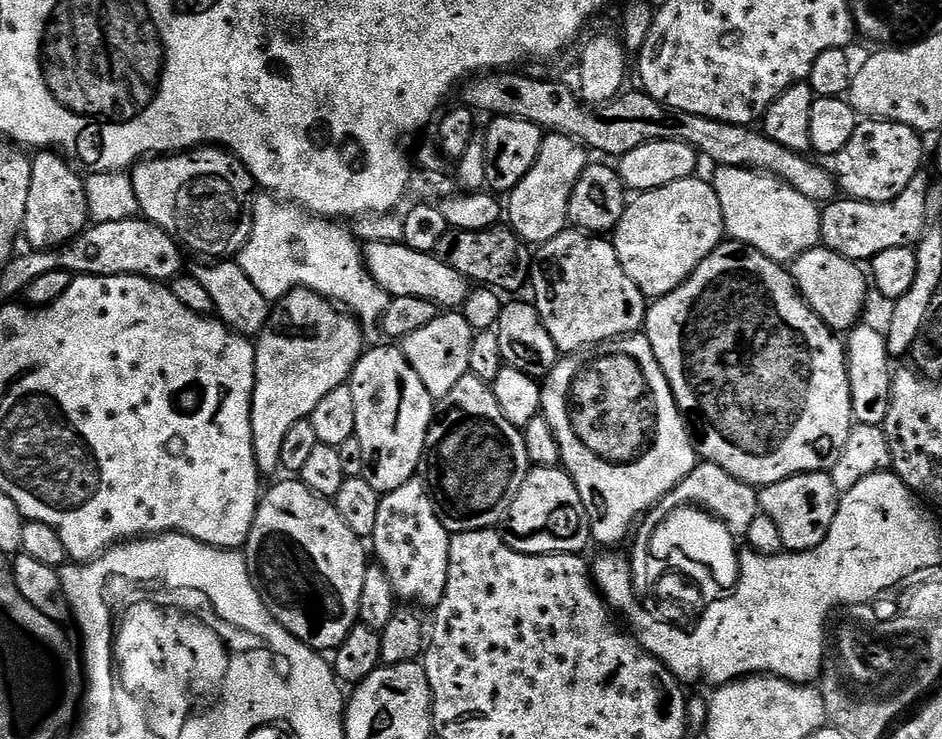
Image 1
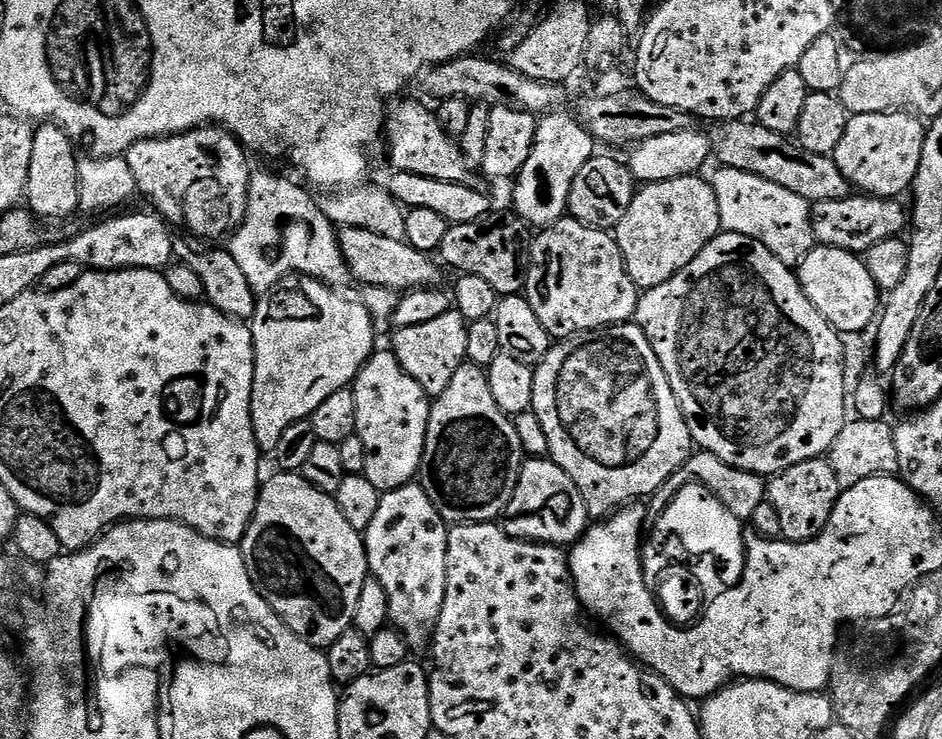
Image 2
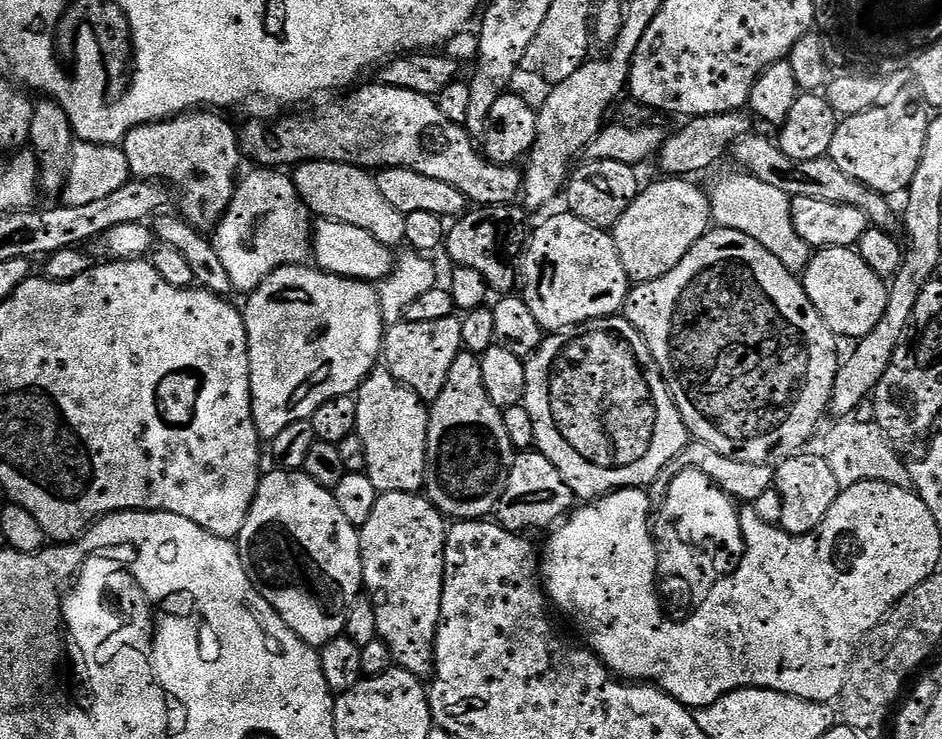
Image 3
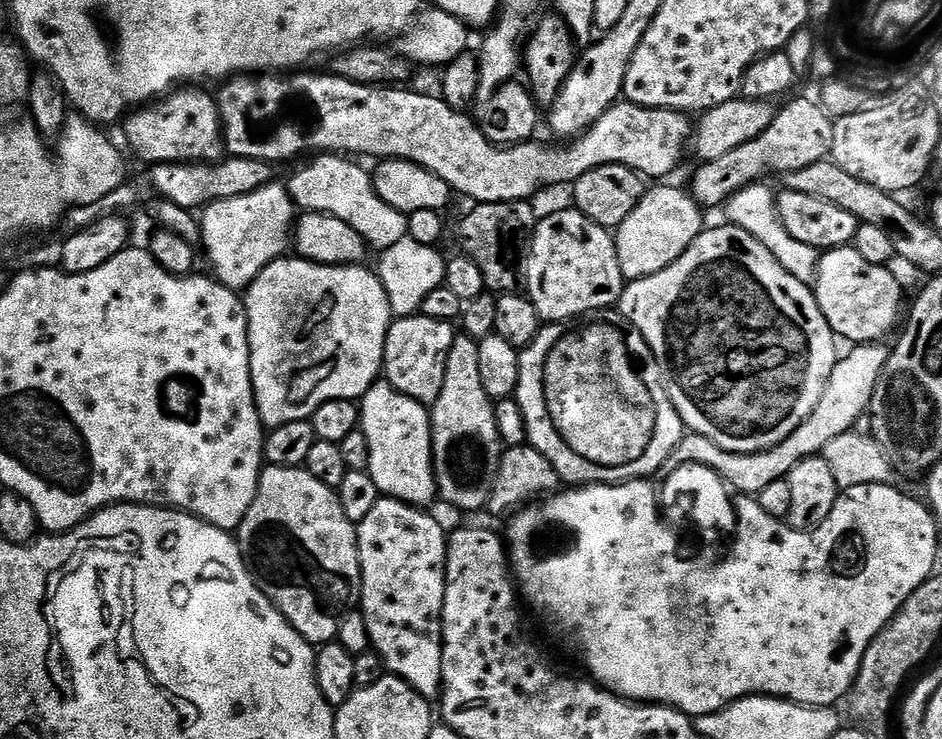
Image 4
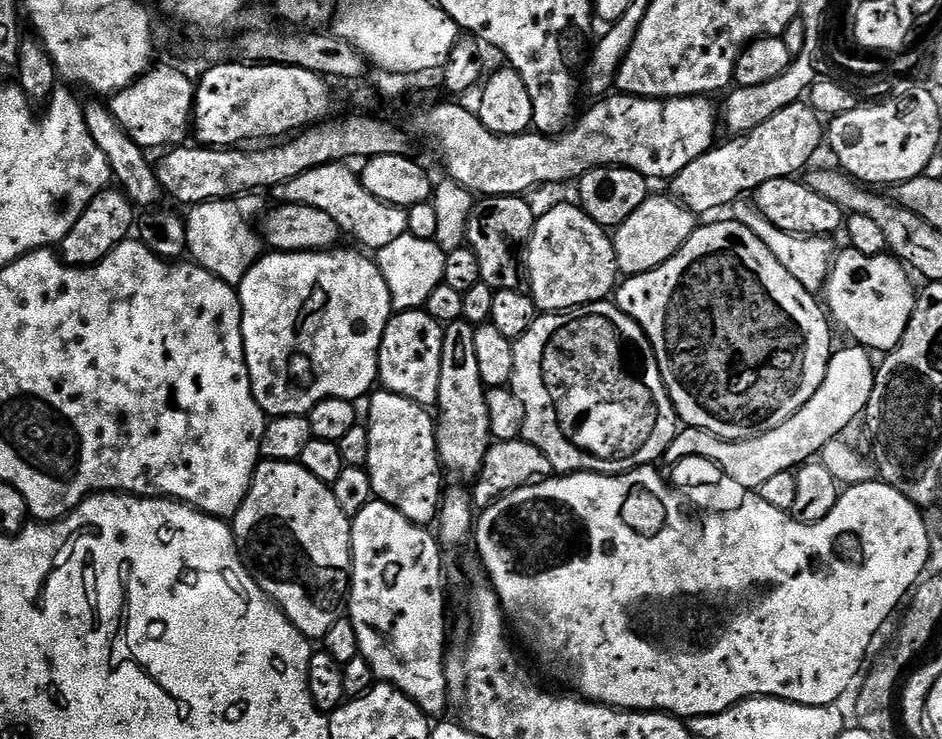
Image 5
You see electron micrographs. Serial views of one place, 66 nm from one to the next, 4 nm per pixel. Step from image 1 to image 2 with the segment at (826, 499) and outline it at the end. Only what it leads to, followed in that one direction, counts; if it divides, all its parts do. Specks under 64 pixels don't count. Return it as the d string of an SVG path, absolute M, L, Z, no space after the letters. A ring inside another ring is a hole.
M824 458L798 462L798 466L790 466L785 472L779 472L766 484L767 503L772 504L774 510L778 510L778 518L782 522L780 536L793 540L796 544L822 534L826 522L830 522L830 514L834 514L834 506L840 493L841 488L834 470Z

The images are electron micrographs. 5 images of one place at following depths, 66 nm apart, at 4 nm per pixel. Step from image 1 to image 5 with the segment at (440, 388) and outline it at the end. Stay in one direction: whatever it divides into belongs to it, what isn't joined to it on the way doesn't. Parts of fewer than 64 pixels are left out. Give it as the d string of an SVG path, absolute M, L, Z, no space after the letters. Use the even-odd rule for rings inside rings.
M427 310L396 312L388 321L382 334L380 353L378 354L378 380L383 391L393 392L402 398L410 398L410 402L431 409L438 398L438 382L442 378L442 338L445 325L428 313Z

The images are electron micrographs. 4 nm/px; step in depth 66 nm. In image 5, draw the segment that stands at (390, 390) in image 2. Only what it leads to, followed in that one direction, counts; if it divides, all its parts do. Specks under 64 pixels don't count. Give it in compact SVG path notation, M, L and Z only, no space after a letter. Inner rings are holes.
M383 390L373 391L368 402L366 427L370 434L370 458L366 467L373 497L385 500L415 524L431 525L431 520L433 523L437 519L442 495L442 465L436 452L433 413L410 402L410 398Z

